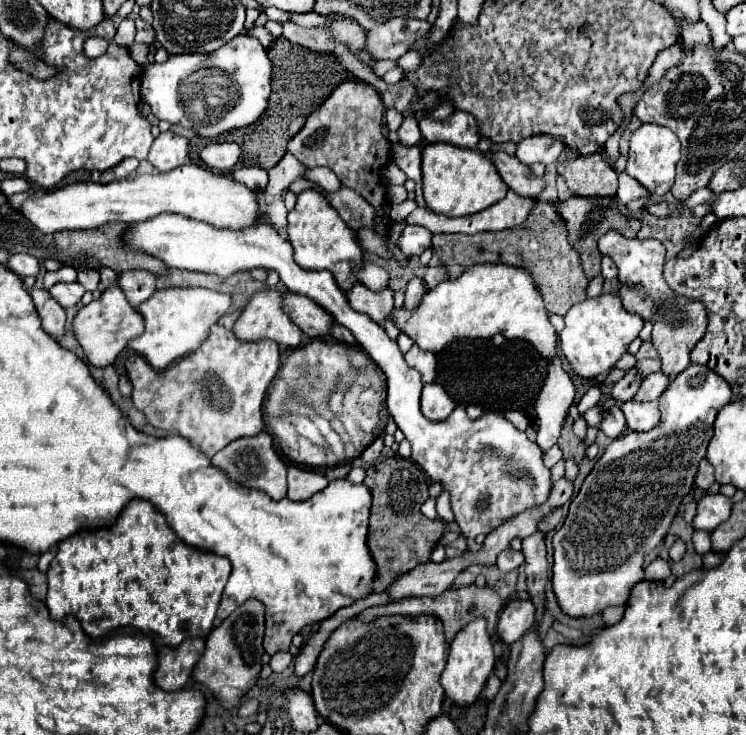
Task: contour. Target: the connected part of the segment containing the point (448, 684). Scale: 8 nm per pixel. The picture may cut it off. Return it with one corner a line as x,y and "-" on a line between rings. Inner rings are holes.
473,618
461,632
455,634
455,638
449,646
449,660
447,660
447,666
441,674
441,686
445,688
445,694
455,704
469,706
477,700
493,666
495,666
495,652
493,652
493,638
487,632
487,620

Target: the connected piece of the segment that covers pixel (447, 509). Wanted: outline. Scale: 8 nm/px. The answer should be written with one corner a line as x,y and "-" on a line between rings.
445,490
437,496
437,514
445,522
453,522
453,512
451,512
451,506
449,506
449,494

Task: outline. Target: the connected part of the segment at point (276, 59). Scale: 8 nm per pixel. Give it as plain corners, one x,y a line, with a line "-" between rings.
279,36
273,40
273,44
267,48
269,60
273,62
273,82
271,82
271,96
269,106
265,114
259,118
259,122
251,124
249,128
241,128
227,138
239,142
241,146
241,164
239,166
261,166
265,170
273,168
283,154
287,152
287,142
297,134
305,118
331,94
339,82
351,80
351,72
343,68
341,62
337,62
331,54
319,54
313,50
307,50
299,44
291,44
287,38

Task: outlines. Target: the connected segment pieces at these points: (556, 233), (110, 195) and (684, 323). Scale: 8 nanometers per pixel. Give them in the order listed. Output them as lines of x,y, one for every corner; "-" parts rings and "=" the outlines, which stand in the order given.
537,202
537,206
533,208
533,214
529,214
529,218
521,226
515,226
515,228
509,228
509,230
499,230
499,232
435,234
433,236
433,248
435,248
435,254
441,258
441,262
447,266
451,278
459,276
469,264
479,264
479,262
503,262
503,264
513,264
513,266
527,268
533,274
533,280
535,280
539,292
543,294
547,312
553,312
553,314
561,314
563,316
573,304
585,300
587,278
585,278
585,272
581,268
579,252
569,244
567,228
565,228
563,218
557,218
557,212
547,202
=
191,162
165,174
143,174
135,178
117,180
111,184
99,184
99,182
67,184
53,192
37,194
35,198
25,200
21,212
43,234
59,232
65,228
71,230
97,228
109,222
133,224
165,212
201,220
217,228
245,230
249,226
255,226
259,218
265,216
257,198
259,196
253,190
249,190
245,184
235,182
225,174
215,174
211,170
205,170
203,166
=
617,232
605,234
599,242
601,254
607,254
613,258
619,270
619,296
623,300
623,306
629,312
641,314
643,320
651,320
653,324
653,346
659,352
663,372
669,378
675,378
679,372
683,372
689,362
689,352
693,346
701,340
701,334
705,332
705,308
701,308
699,302
689,302
687,298
681,298
669,290
663,278
663,264
665,264
665,246
659,240
639,240
639,238
625,238

